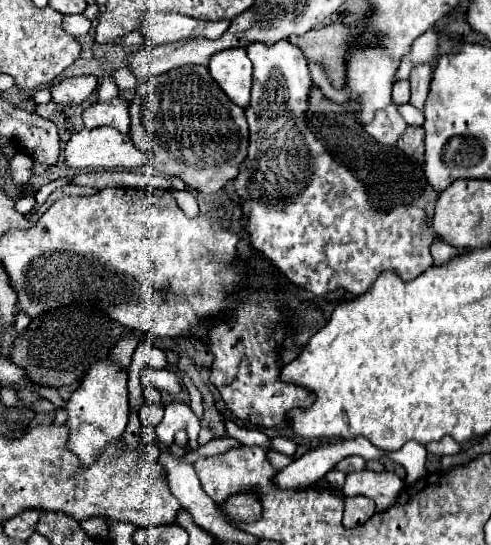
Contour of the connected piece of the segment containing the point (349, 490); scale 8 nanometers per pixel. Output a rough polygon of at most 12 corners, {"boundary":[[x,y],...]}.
{"boundary":[[393,472],[347,474],[343,494],[367,494],[387,510],[403,480]]}

